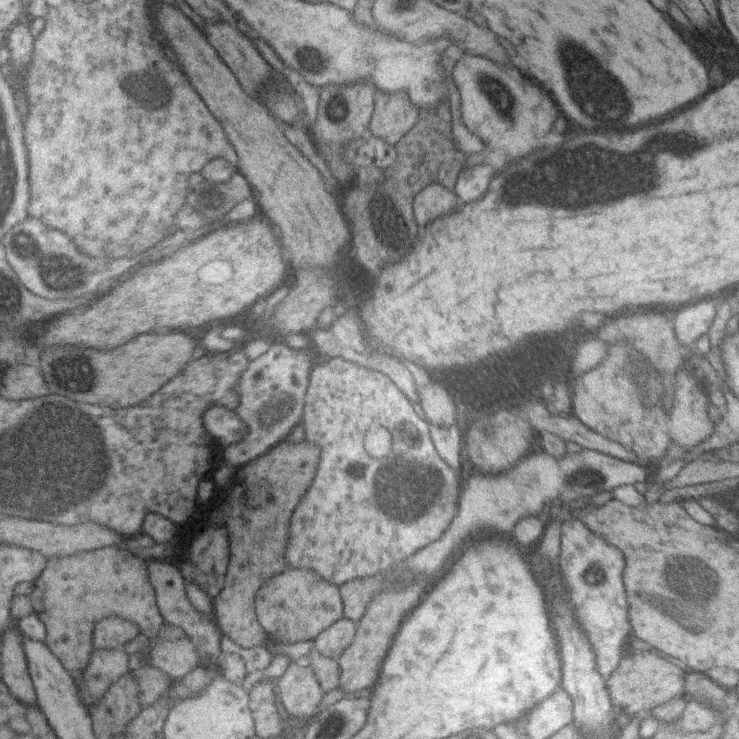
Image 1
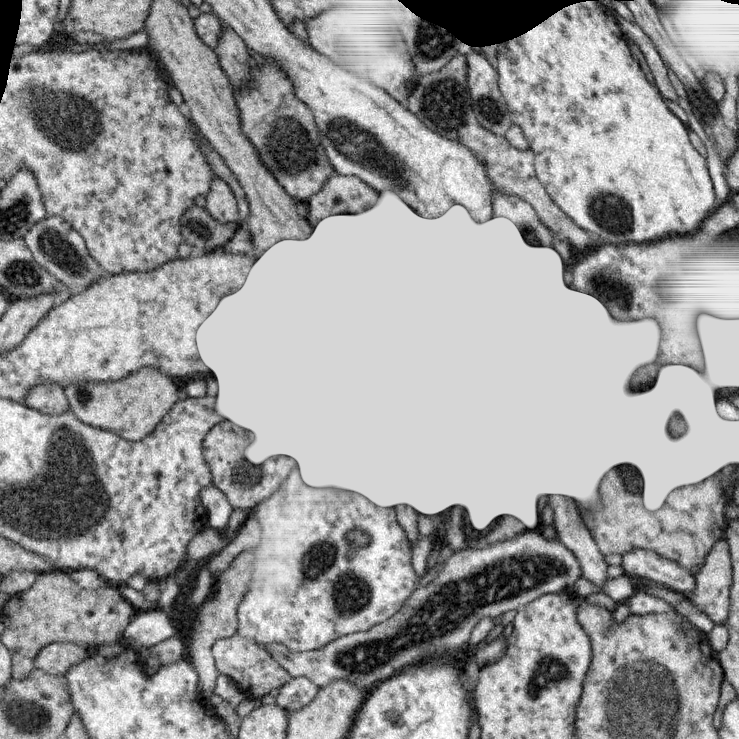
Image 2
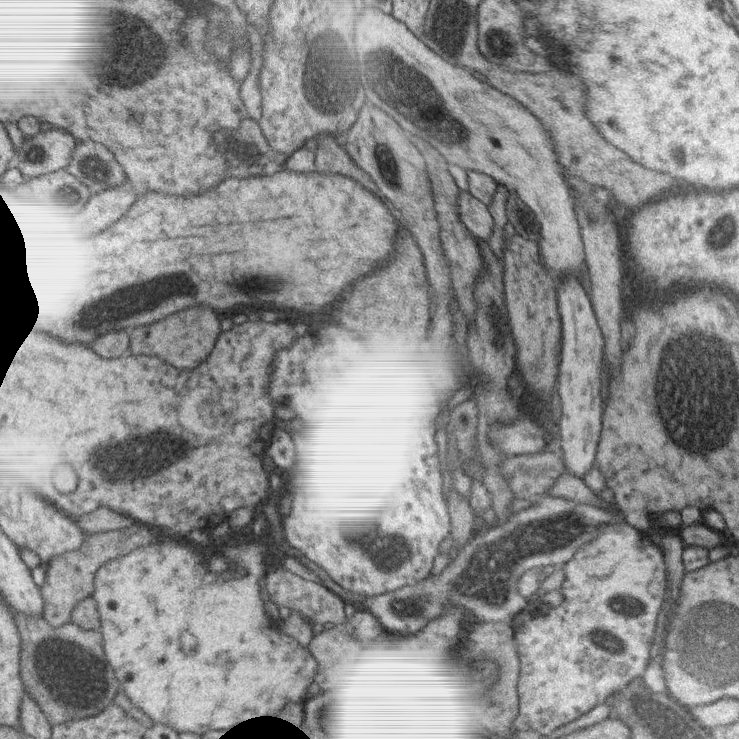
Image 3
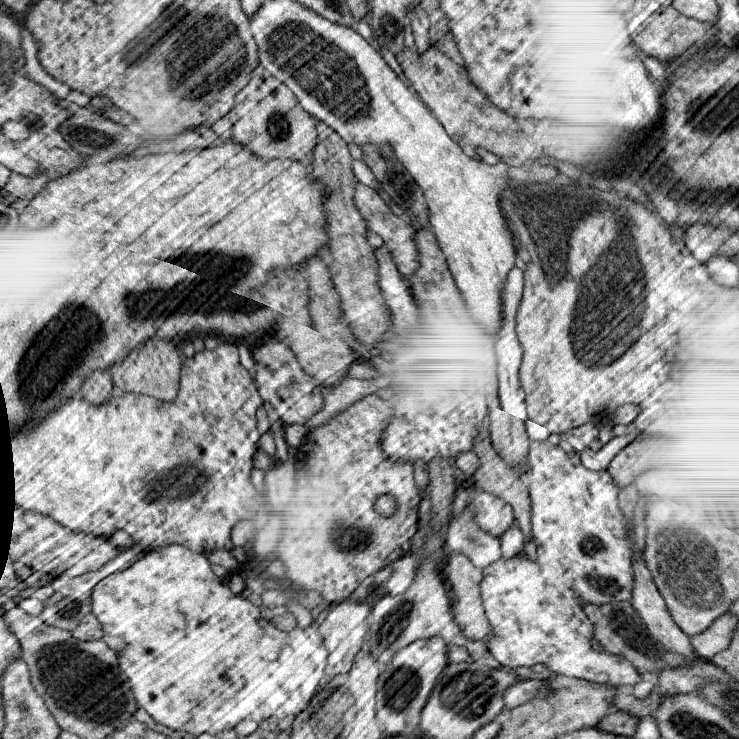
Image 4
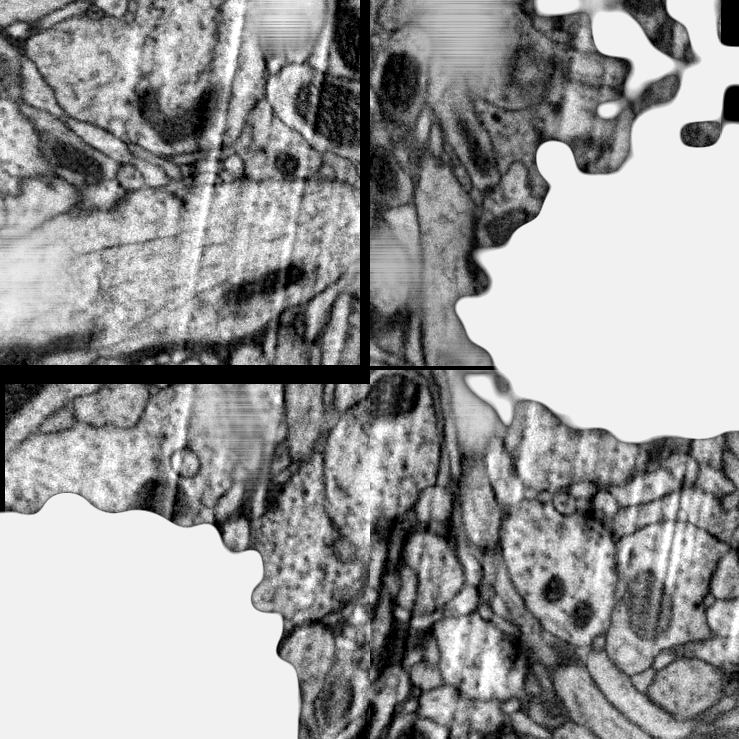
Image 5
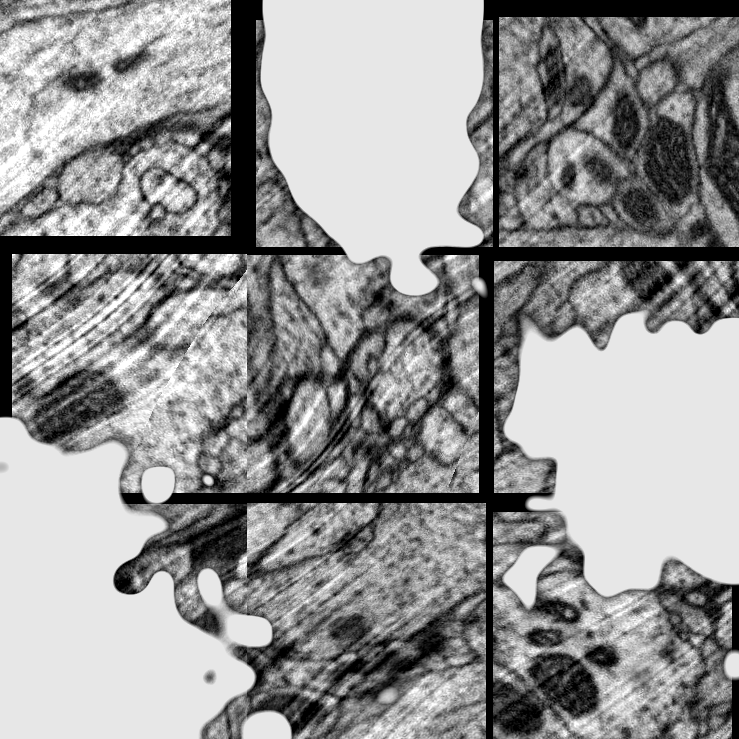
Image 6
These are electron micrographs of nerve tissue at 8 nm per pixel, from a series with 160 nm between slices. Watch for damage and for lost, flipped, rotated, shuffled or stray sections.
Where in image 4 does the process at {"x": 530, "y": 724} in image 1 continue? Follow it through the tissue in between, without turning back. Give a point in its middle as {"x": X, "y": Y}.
{"x": 578, "y": 528}

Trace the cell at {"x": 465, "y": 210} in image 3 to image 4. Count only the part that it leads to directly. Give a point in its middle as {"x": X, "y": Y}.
{"x": 382, "y": 222}

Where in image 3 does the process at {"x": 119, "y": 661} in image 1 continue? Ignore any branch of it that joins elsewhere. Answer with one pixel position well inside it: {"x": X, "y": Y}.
{"x": 62, "y": 669}

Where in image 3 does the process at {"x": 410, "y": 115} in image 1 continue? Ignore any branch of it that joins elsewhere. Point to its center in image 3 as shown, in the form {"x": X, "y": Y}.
{"x": 461, "y": 248}

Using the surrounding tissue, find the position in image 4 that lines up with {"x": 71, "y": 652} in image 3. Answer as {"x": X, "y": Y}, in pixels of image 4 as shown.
{"x": 82, "y": 659}

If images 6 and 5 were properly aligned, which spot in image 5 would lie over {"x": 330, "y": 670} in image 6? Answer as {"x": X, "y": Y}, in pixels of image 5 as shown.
{"x": 133, "y": 158}

